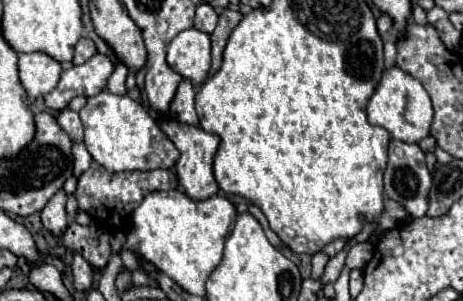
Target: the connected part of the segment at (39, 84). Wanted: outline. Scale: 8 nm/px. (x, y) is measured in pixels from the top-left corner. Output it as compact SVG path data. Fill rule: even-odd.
M42 52L18 54L18 68L20 68L20 82L30 98L38 98L54 90L62 72L60 64Z

